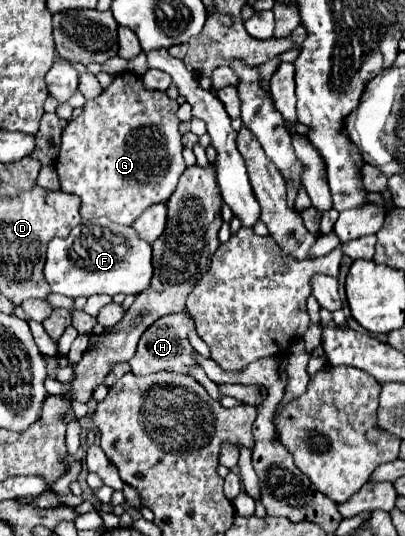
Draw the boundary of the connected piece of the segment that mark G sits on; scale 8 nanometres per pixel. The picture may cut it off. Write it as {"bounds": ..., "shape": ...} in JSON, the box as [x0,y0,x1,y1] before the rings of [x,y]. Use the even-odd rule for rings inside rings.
{"bounds":[56,72,186,224],"shape":[[[124,72],[118,74],[98,98],[88,100],[82,110],[84,112],[76,120],[66,124],[62,132],[60,156],[56,162],[62,190],[80,196],[82,220],[108,216],[116,224],[132,224],[148,206],[156,202],[168,202],[176,190],[180,174],[186,170],[182,158],[182,134],[178,130],[180,120],[176,118],[178,102],[170,100],[166,92],[144,90],[142,78],[138,74]]]}

